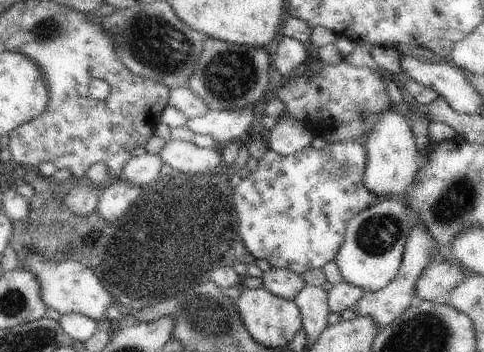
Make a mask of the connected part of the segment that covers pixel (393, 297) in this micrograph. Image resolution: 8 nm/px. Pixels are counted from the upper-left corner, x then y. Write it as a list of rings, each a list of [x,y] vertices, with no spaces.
[[[415,221],[410,237],[406,241],[403,258],[400,269],[396,277],[375,292],[364,294],[364,297],[358,301],[354,307],[355,313],[360,316],[373,317],[382,328],[389,326],[395,319],[398,319],[410,306],[417,303],[416,281],[420,279],[422,271],[428,267],[434,260],[438,259],[438,241],[430,235],[430,231],[422,225],[422,221]]]

